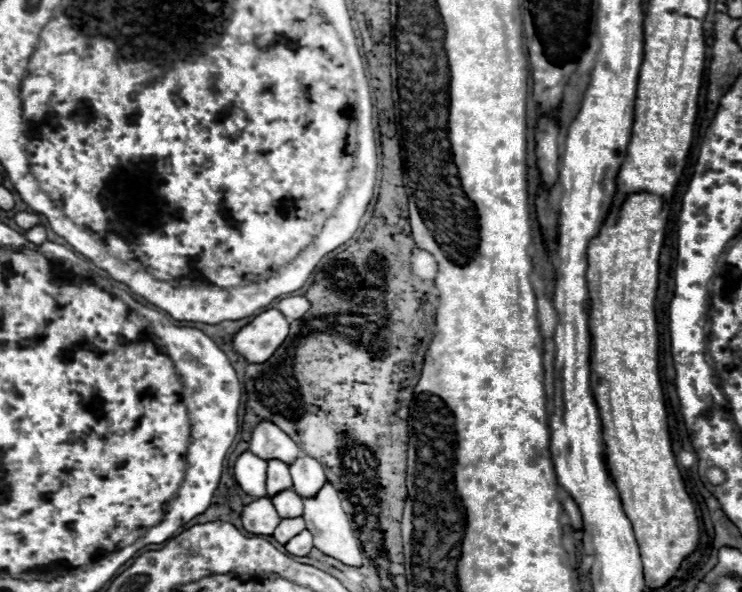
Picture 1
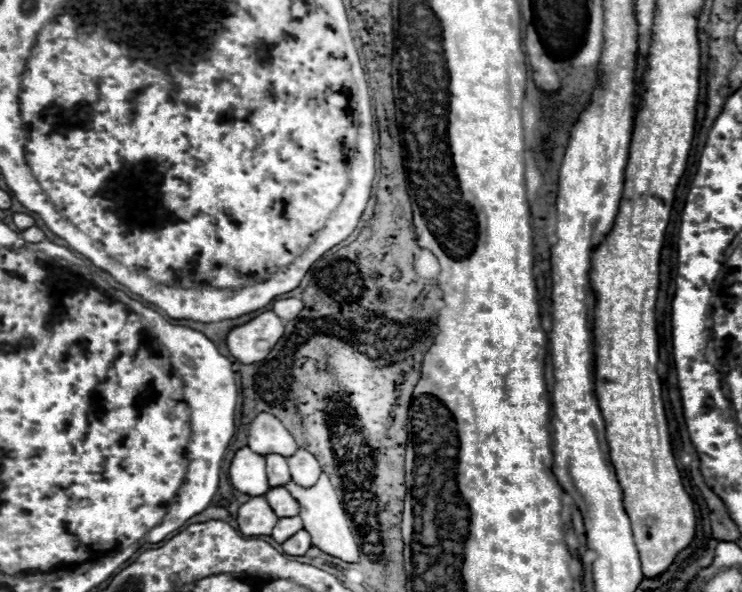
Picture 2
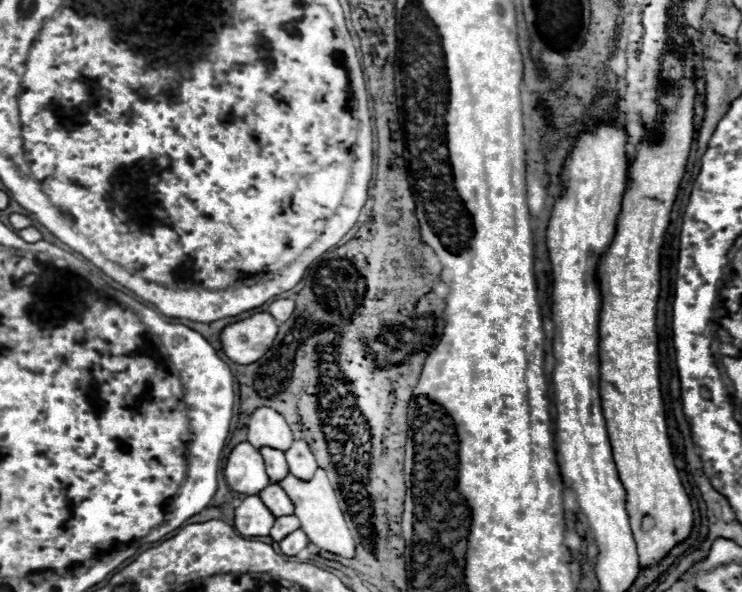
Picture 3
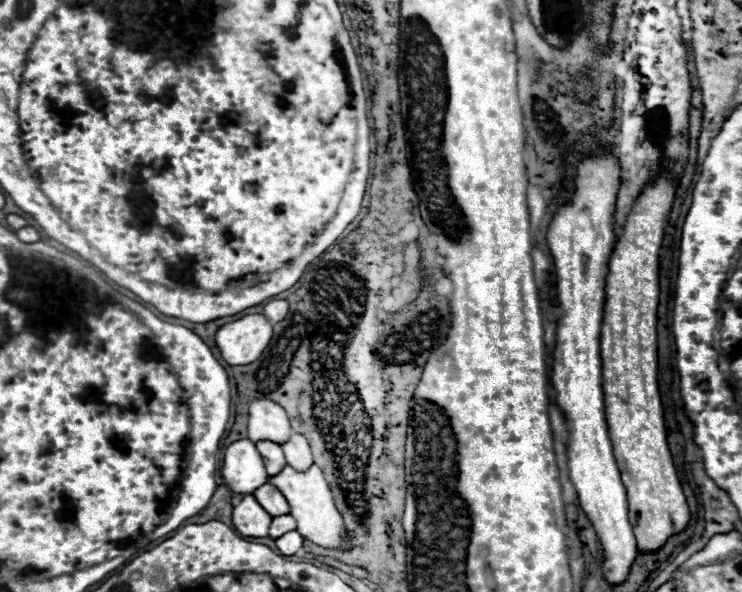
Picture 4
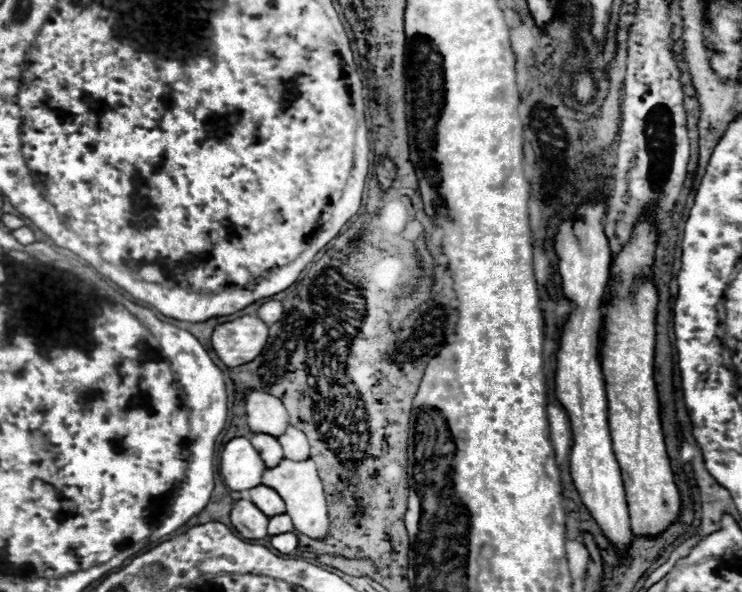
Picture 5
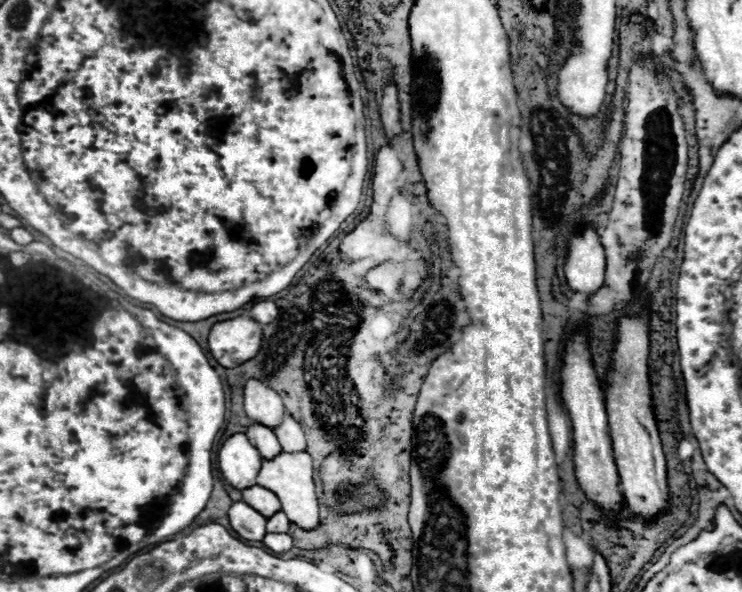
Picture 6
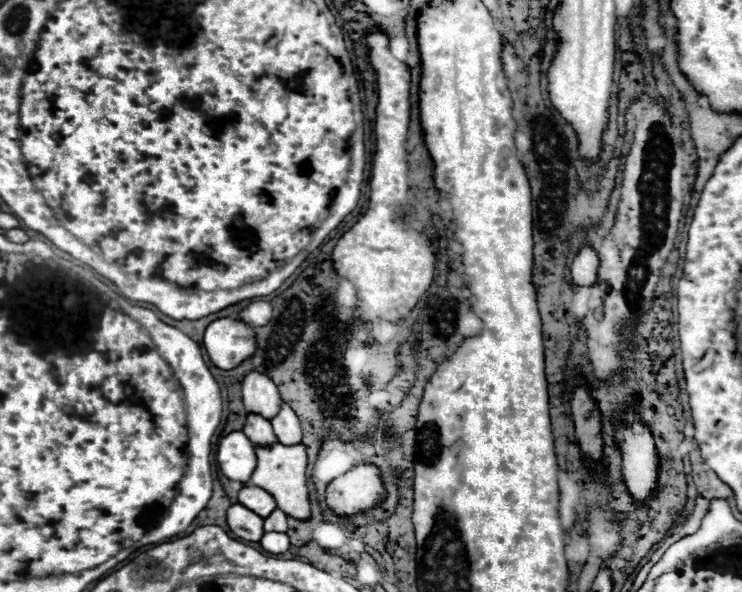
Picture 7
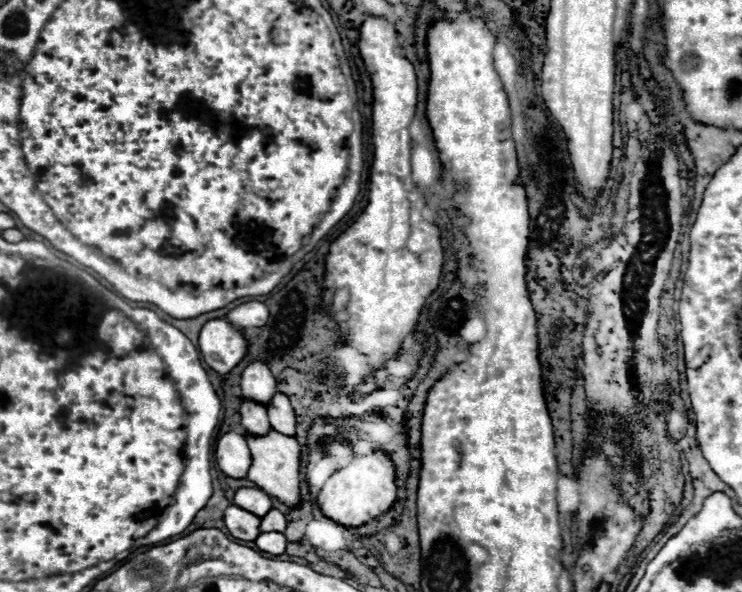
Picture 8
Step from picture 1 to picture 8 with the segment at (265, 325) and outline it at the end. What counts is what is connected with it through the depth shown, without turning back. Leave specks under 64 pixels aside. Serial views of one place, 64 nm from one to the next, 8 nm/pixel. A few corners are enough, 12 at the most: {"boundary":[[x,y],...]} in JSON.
{"boundary":[[222,318],[198,336],[202,360],[228,374],[244,356],[246,340]]}

